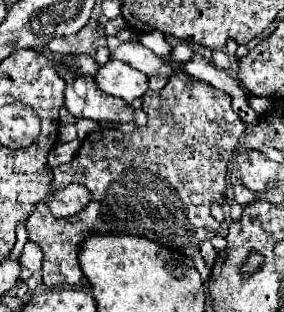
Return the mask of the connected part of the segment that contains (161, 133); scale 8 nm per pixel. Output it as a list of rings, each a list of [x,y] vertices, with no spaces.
[[[176,72],[170,76],[168,84],[152,92],[148,90],[142,98],[142,108],[148,116],[148,124],[140,130],[134,130],[130,134],[124,134],[114,128],[98,128],[90,132],[82,144],[76,156],[58,168],[54,168],[54,178],[50,188],[66,188],[68,184],[76,182],[90,190],[90,204],[80,210],[74,216],[68,218],[56,218],[52,216],[46,202],[38,202],[36,210],[30,214],[30,220],[26,220],[28,240],[36,242],[42,252],[42,278],[48,288],[56,286],[90,286],[84,272],[80,270],[78,262],[78,250],[80,242],[86,240],[86,236],[92,234],[136,234],[144,236],[160,246],[166,246],[170,250],[176,250],[188,258],[192,258],[195,268],[200,272],[204,281],[210,278],[211,271],[208,270],[202,256],[198,253],[200,242],[212,238],[220,230],[220,222],[214,220],[210,214],[212,204],[222,204],[226,194],[226,166],[236,150],[238,138],[246,130],[246,124],[240,120],[240,116],[232,110],[232,98],[210,86],[208,82],[196,80],[188,76],[186,72]]]

